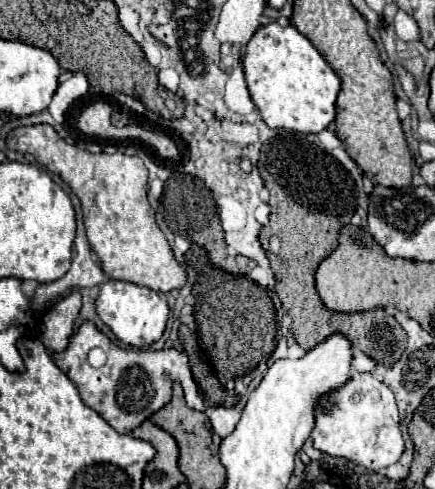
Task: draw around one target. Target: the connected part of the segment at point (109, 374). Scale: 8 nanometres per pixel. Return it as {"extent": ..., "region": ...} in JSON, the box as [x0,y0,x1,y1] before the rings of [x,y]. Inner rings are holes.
{"extent":[49,321,205,433],"region":[[[85,321],[71,337],[65,351],[49,351],[55,365],[75,383],[83,403],[91,409],[95,409],[115,431],[129,433],[137,425],[141,425],[145,419],[149,419],[155,411],[159,411],[163,405],[169,403],[169,391],[173,381],[179,381],[183,385],[185,401],[191,409],[205,411],[203,397],[193,381],[189,359],[183,351],[177,349],[121,349],[113,345],[107,335],[103,335],[91,321]],[[93,347],[101,347],[107,353],[107,363],[99,369],[91,367],[87,363],[87,353]]]}

